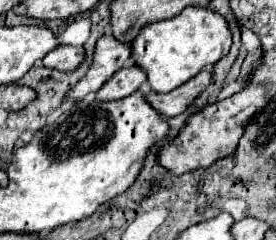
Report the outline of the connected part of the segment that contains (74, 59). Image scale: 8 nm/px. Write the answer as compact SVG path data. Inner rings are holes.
M61 44L49 56L43 60L45 68L53 68L59 72L73 72L77 70L85 60L85 48L83 46L65 46Z

